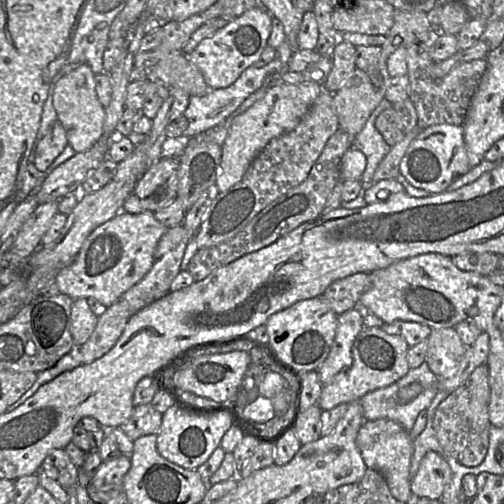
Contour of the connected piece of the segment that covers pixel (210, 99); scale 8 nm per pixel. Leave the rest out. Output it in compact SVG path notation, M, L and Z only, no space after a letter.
M276 54L276 57L270 63L261 68L255 66L246 68L238 79L226 88L211 89L203 96L190 96L188 106L183 113L183 116L187 118L188 126L182 136L192 137L222 123L252 93L261 87L269 89L280 83L281 74L279 72L282 71L281 64L282 61Z

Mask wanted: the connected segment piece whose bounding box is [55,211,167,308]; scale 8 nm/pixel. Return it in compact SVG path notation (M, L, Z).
M120 211L94 229L72 264L56 273L55 281L61 293L74 299L94 297L107 308L110 307L151 269L158 242L166 231L167 228L155 218L154 212Z

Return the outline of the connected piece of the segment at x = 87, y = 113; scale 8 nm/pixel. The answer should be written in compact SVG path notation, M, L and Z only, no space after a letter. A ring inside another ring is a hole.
M80 64L78 68L61 78L53 91L52 102L57 121L65 130L68 145L75 153L88 150L103 134L105 110L99 102L95 91L95 74L88 64Z

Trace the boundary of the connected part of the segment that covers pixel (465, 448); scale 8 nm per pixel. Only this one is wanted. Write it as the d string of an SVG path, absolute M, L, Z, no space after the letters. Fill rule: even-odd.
M487 364L475 368L465 382L448 395L436 408L433 428L439 444L447 455L466 467L483 462L489 445L489 369Z

